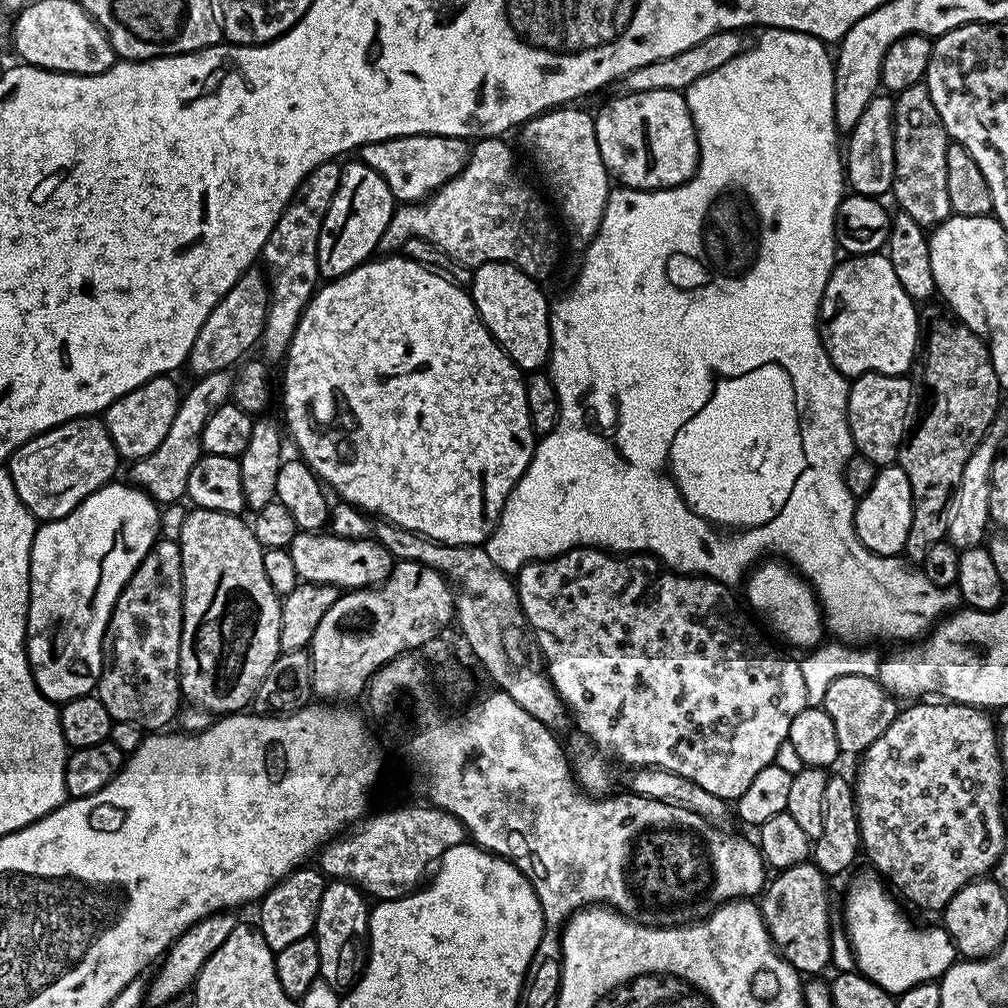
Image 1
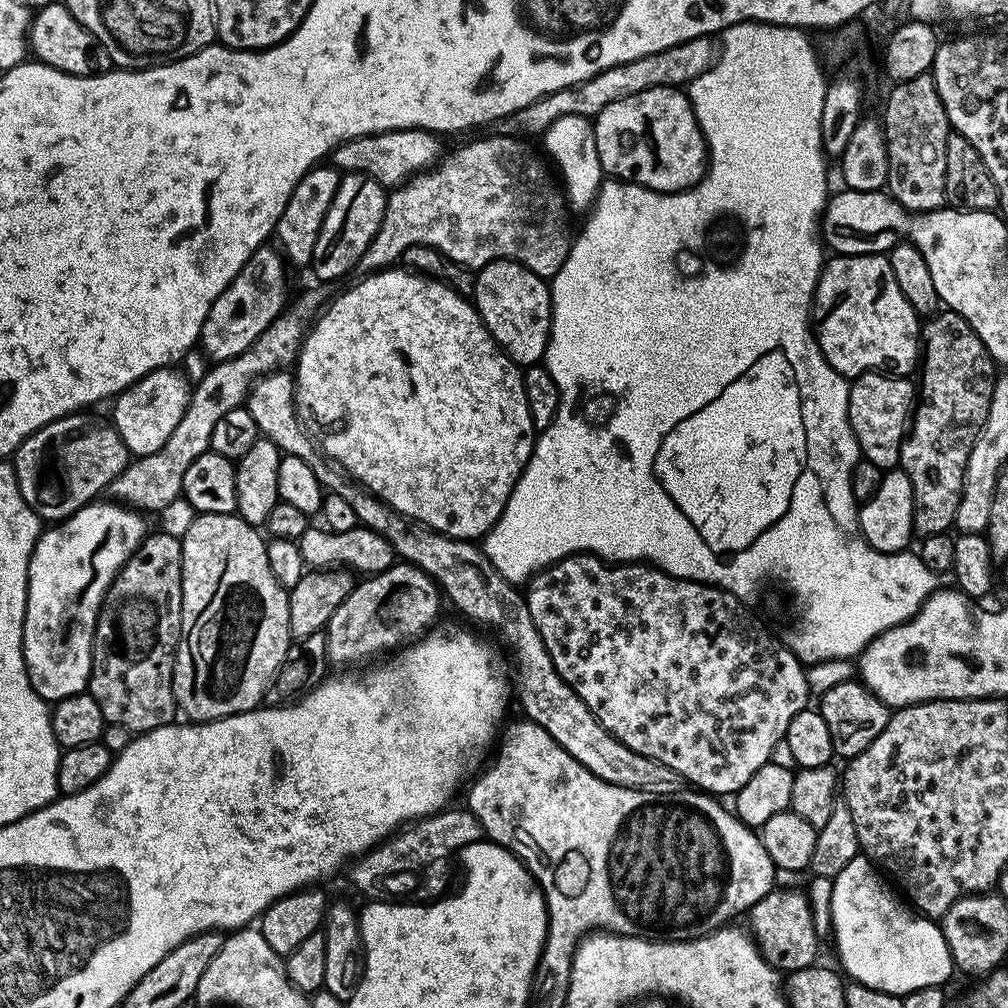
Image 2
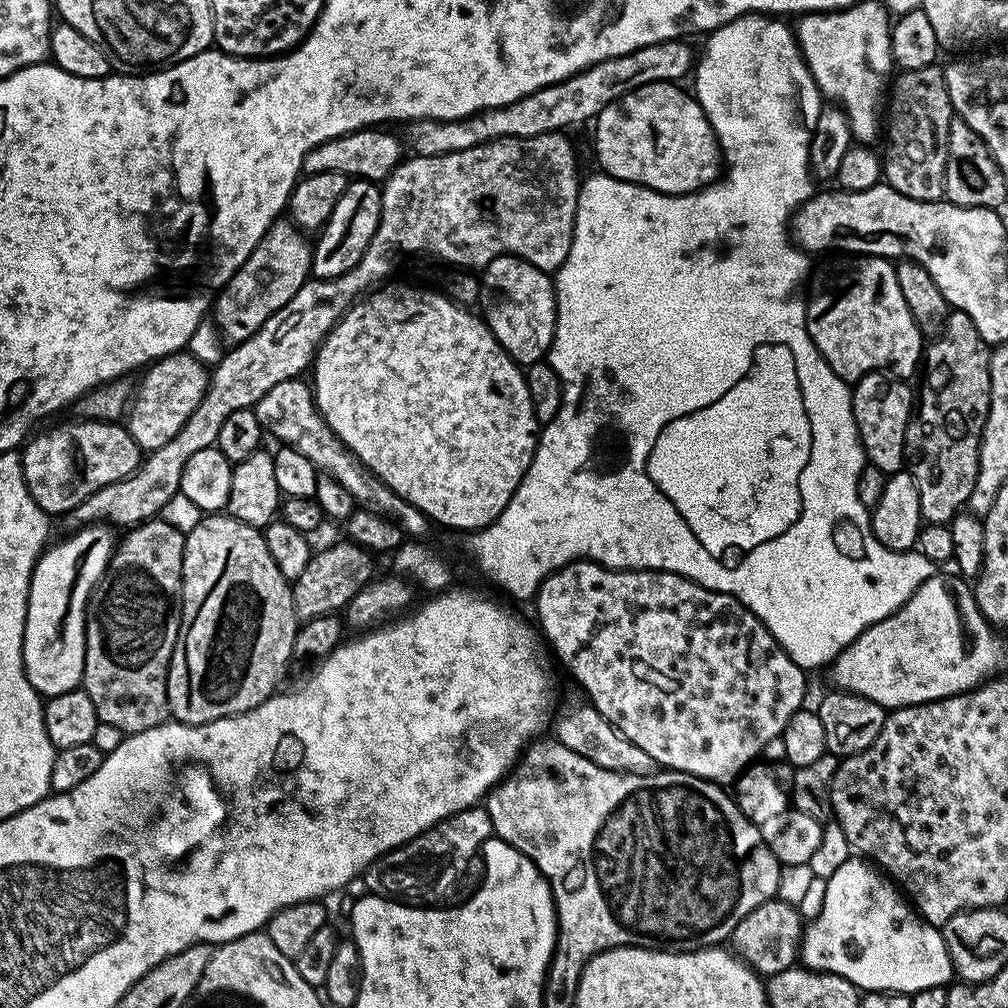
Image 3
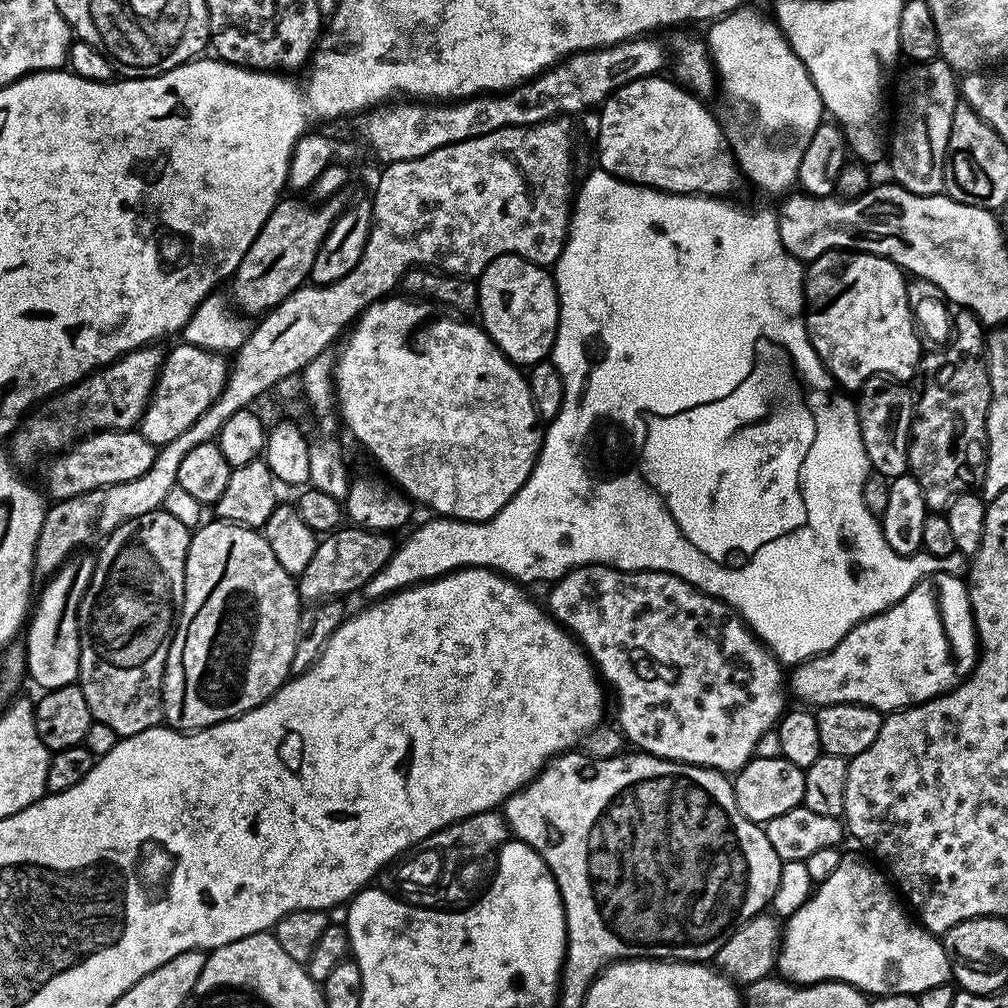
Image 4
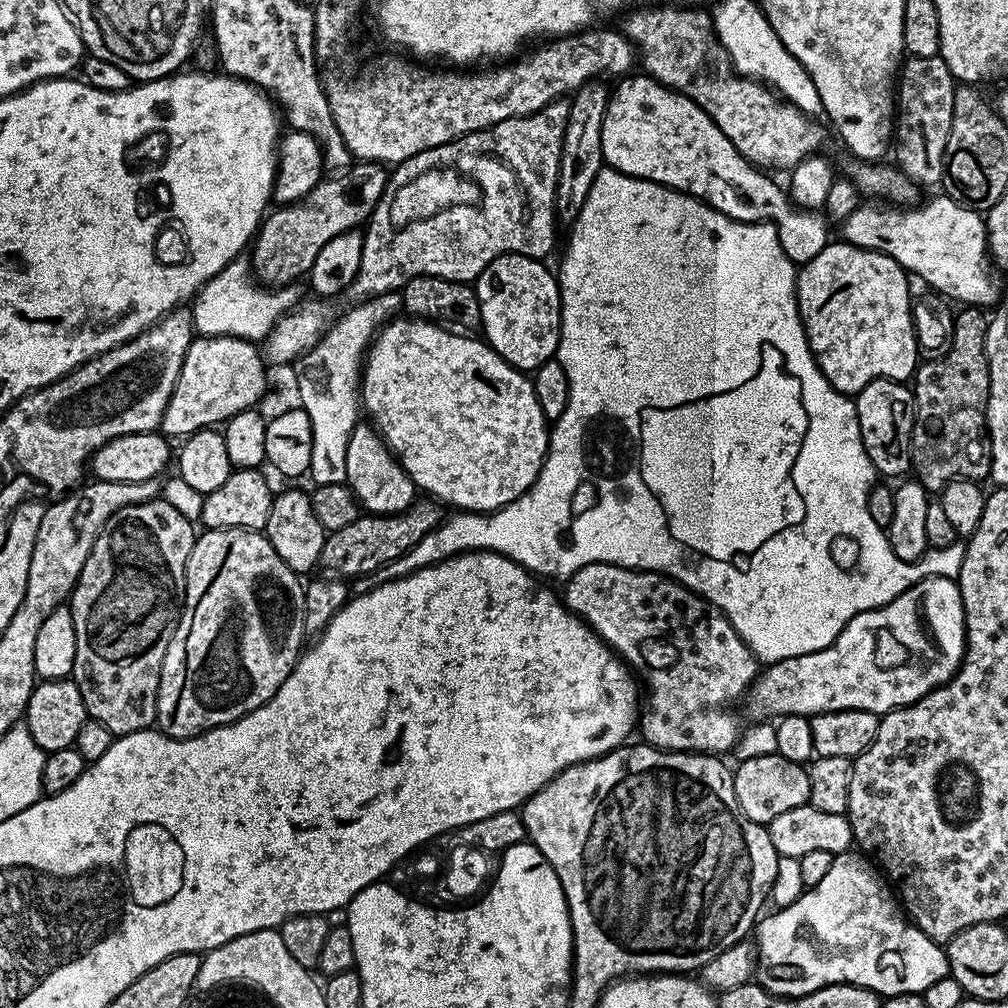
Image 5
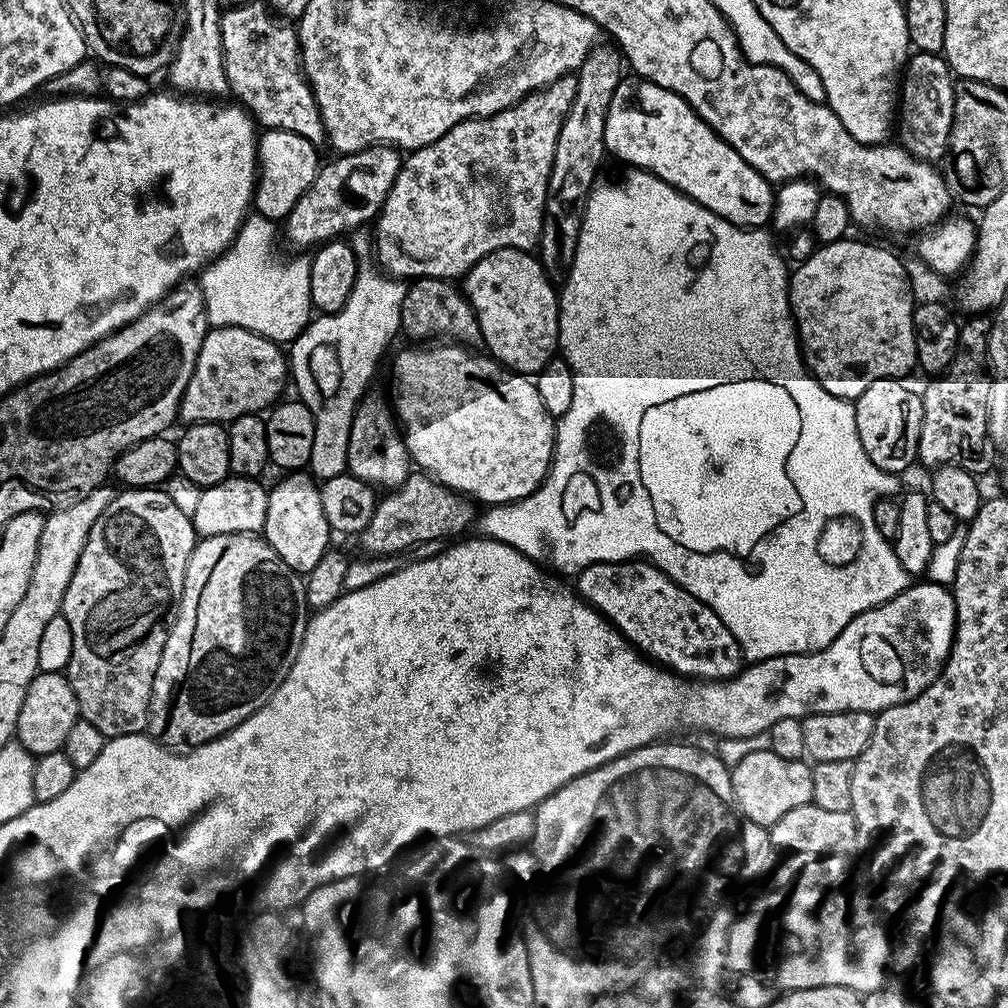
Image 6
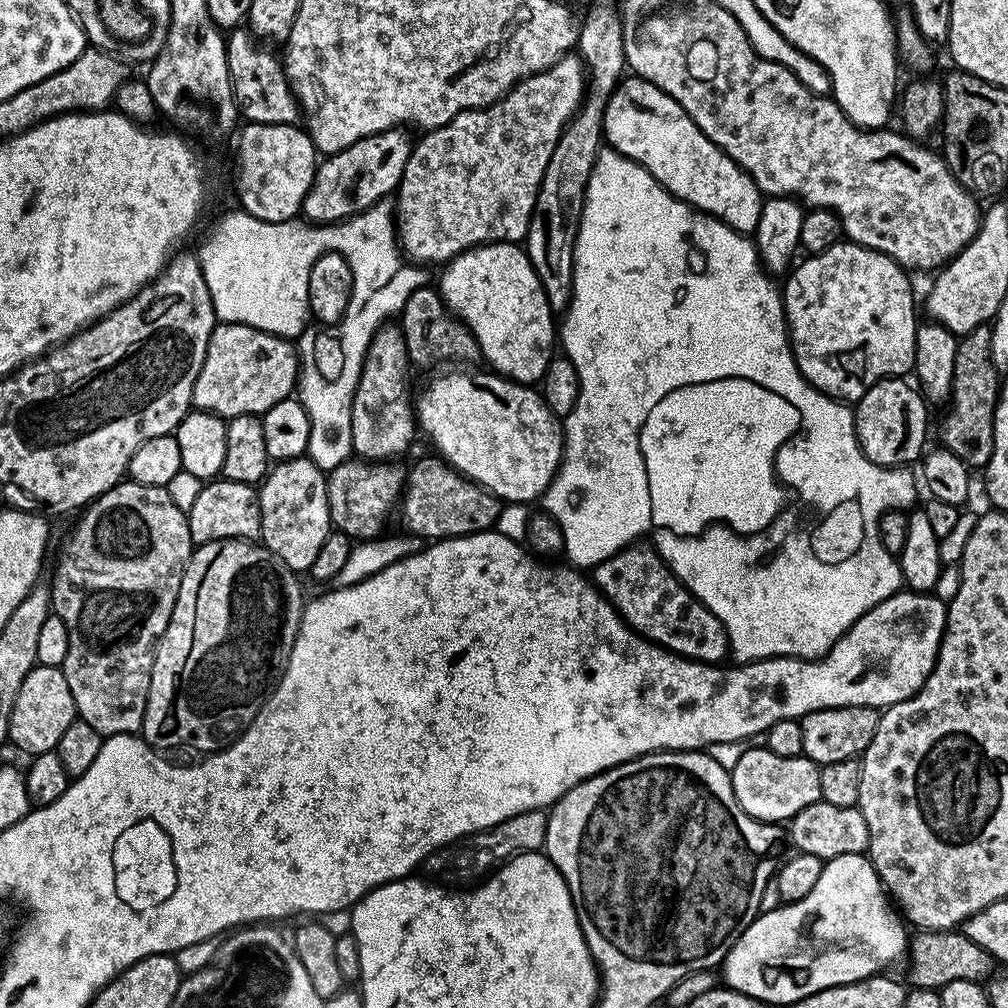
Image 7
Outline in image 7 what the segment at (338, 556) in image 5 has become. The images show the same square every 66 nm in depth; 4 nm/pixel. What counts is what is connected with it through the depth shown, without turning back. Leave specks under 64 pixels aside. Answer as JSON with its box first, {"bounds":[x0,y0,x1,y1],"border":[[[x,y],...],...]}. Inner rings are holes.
{"bounds":[398,455,502,541],"border":[[[439,455],[424,456],[411,469],[406,472],[406,483],[398,505],[398,516],[404,523],[402,526],[405,533],[423,536],[425,541],[453,540],[455,536],[469,536],[475,532],[486,532],[495,529],[496,520],[500,516],[502,501],[499,496],[487,492],[482,485],[467,480],[460,475],[455,468],[444,463]]]}

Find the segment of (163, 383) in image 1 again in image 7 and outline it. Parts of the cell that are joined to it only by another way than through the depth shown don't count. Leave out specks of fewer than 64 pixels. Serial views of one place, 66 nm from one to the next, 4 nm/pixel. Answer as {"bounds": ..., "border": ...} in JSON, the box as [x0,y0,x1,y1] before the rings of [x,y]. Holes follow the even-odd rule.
{"bounds":[192,323,300,416],"border":[[[217,323],[210,334],[206,358],[202,370],[194,382],[192,408],[201,412],[214,412],[218,416],[251,416],[270,410],[278,402],[289,399],[297,391],[300,374],[300,358],[291,339],[275,336],[245,324]]]}

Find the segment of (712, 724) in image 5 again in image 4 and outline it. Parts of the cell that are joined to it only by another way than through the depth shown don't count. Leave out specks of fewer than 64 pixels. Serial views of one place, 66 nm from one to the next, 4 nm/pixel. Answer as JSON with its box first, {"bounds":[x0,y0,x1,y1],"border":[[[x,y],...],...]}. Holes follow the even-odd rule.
{"bounds":[546,564,786,774],"border":[[[584,564],[580,568],[573,568],[551,585],[552,593],[546,599],[546,608],[553,620],[567,628],[580,641],[603,683],[609,689],[616,691],[616,720],[623,739],[632,743],[633,749],[649,752],[651,756],[666,758],[683,764],[693,764],[703,768],[713,768],[725,774],[735,774],[747,766],[748,761],[756,756],[758,738],[762,734],[773,731],[778,721],[786,711],[784,692],[786,696],[786,672],[779,660],[769,648],[762,643],[747,624],[741,620],[733,608],[699,592],[693,584],[687,584],[669,572],[624,572],[621,568],[610,568],[607,564]]]}

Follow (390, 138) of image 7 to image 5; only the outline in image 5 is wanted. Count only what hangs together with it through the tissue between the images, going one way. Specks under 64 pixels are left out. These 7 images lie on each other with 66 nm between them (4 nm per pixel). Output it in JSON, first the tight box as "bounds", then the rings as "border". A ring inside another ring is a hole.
{"bounds":[250,162,389,286],"border":[[[356,162],[344,172],[321,179],[301,200],[277,207],[277,212],[269,211],[250,248],[250,268],[255,279],[264,286],[288,286],[299,276],[307,277],[318,250],[330,238],[359,229],[367,221],[382,198],[388,177],[389,173],[375,162]]]}

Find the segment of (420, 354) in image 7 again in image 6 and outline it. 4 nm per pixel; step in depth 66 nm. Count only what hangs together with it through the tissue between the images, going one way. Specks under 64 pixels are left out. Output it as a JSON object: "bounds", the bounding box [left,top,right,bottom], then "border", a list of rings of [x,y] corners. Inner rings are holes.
{"bounds":[400,276,482,346],"border":[[[421,276],[413,279],[408,284],[406,298],[402,298],[402,314],[400,315],[400,332],[408,335],[412,342],[436,342],[439,336],[448,342],[455,342],[460,346],[476,346],[482,341],[482,326],[478,326],[476,312],[472,308],[472,303],[459,287],[456,288],[451,279],[439,276]]]}

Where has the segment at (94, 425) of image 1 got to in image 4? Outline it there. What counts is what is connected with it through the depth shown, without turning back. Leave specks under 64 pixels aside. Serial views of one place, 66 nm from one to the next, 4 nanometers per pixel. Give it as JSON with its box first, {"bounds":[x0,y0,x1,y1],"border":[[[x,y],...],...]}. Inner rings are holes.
{"bounds":[44,430,157,501],"border":[[[138,430],[93,432],[91,436],[77,440],[71,448],[53,455],[47,461],[48,473],[44,476],[44,484],[49,492],[47,495],[52,495],[53,501],[65,500],[90,490],[142,478],[142,474],[154,466],[157,451],[157,445],[151,444]]]}

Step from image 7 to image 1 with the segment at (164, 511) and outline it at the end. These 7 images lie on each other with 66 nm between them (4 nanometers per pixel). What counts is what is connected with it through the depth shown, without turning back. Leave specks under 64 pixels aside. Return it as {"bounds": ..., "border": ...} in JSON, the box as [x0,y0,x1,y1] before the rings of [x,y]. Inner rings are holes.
{"bounds":[94,539,184,730],"border":[[[157,539],[152,551],[126,582],[104,635],[104,665],[94,695],[106,706],[114,722],[130,722],[142,730],[164,730],[182,708],[180,694],[180,643],[184,621],[184,571],[177,541]]]}

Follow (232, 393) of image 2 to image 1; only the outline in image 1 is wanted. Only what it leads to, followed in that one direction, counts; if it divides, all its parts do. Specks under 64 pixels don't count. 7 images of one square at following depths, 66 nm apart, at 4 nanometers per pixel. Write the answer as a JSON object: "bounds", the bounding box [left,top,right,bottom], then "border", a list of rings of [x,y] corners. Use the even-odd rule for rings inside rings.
{"bounds":[131,370,233,505],"border":[[[228,370],[199,377],[195,381],[196,385],[185,396],[183,393],[182,399],[177,403],[174,422],[170,422],[170,430],[166,438],[162,438],[158,450],[131,465],[131,483],[135,487],[143,488],[157,505],[175,504],[187,497],[190,470],[194,470],[202,455],[200,435],[210,414],[214,414],[214,410],[221,404],[229,403],[233,379],[233,373]]]}

